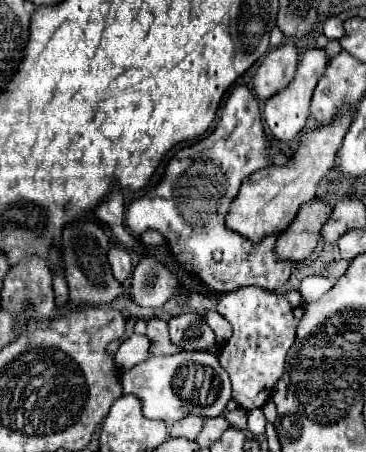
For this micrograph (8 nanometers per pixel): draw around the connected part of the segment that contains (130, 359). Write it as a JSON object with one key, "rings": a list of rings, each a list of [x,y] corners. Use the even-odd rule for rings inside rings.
{"rings":[[[133,334],[127,338],[115,353],[115,363],[121,371],[129,371],[133,365],[145,361],[148,356],[149,340],[146,336]]]}

